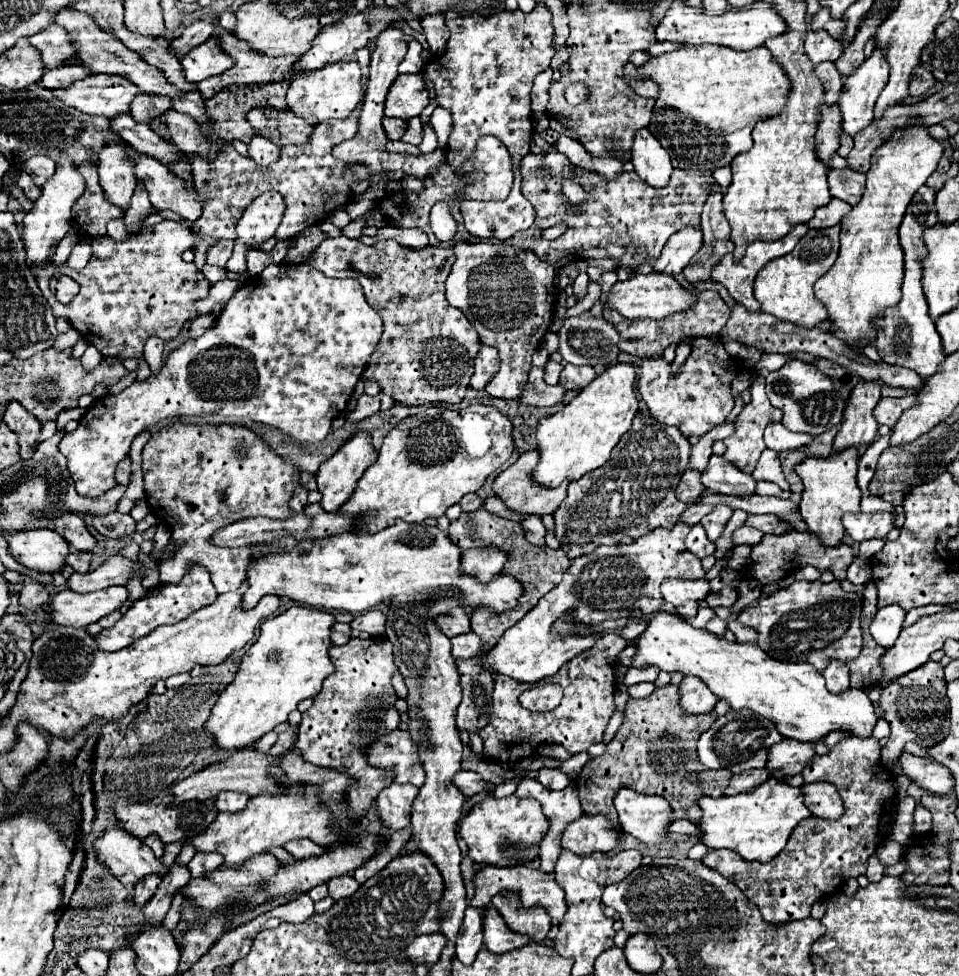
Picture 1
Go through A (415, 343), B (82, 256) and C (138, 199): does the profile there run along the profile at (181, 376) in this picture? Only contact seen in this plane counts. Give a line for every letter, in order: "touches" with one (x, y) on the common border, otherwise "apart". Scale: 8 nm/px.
A: touches (366, 301)
B: apart
C: apart

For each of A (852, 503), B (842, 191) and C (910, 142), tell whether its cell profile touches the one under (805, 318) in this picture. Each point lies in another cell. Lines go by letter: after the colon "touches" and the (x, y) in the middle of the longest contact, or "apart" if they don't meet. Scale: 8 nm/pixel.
A: apart
B: apart
C: touches (825, 273)

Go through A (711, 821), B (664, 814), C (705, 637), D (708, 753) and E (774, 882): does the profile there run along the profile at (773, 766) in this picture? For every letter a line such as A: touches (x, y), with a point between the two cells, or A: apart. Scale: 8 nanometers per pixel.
A: touches (777, 778)
B: apart
C: touches (798, 740)
D: touches (769, 751)
E: touches (808, 762)

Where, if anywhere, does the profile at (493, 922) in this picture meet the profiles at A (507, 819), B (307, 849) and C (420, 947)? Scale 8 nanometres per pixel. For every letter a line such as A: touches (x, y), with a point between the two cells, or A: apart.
A: apart
B: apart
C: apart

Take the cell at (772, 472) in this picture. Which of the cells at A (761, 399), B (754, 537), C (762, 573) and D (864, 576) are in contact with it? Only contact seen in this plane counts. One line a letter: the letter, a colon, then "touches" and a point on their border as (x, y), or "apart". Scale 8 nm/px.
A: touches (757, 461)
B: apart
C: apart
D: apart

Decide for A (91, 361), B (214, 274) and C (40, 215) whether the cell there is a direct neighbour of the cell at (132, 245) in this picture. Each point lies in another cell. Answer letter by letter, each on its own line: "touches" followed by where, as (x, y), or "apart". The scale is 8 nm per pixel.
A: touches (97, 349)
B: touches (205, 277)
C: touches (42, 266)

